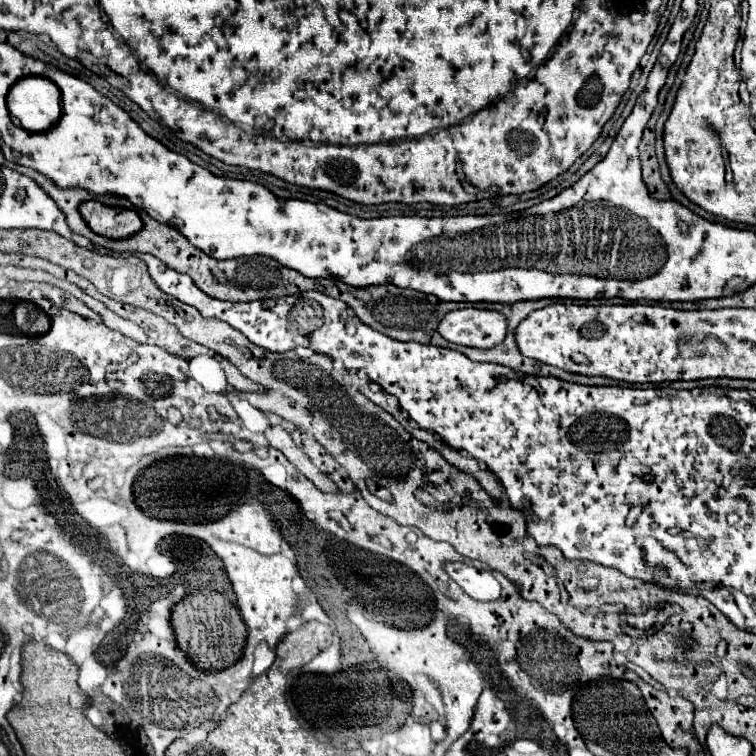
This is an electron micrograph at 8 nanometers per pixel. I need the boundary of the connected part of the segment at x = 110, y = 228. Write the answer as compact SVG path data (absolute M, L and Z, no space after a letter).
M83 202L79 206L79 212L87 226L105 238L121 240L127 236L133 236L141 228L141 218L137 216L135 210L127 208L111 208L101 202Z

